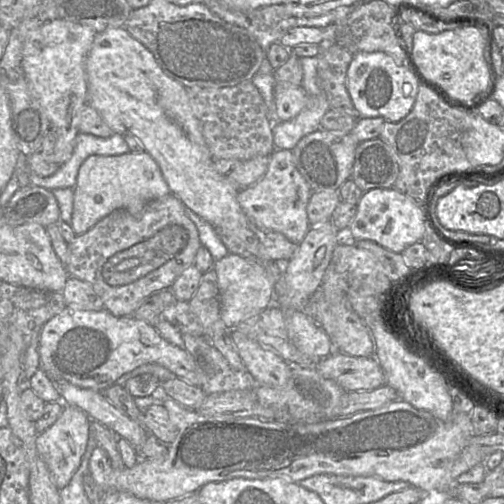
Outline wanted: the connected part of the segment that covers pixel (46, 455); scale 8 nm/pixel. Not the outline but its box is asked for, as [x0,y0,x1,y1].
[36,404,91,490]

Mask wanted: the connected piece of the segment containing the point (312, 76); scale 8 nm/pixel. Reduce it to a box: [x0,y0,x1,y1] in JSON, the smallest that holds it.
[272,57,330,151]

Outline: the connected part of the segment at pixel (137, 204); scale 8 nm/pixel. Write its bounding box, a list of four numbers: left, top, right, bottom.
[70,151,170,235]

